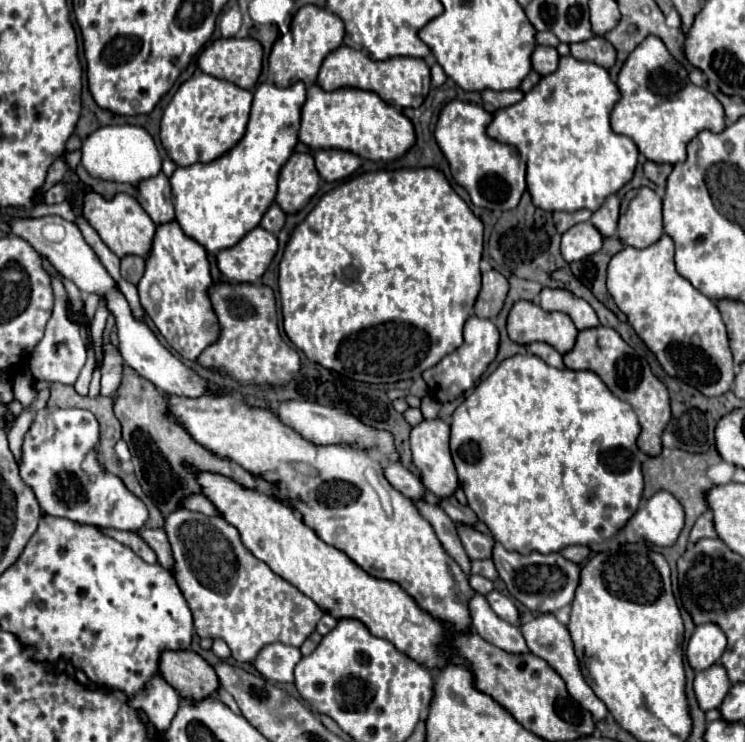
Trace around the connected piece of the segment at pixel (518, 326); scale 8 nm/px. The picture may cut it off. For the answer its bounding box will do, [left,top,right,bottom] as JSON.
[507,301,577,355]

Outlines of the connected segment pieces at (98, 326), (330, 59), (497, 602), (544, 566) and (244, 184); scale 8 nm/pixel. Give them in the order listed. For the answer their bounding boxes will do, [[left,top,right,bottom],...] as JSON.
[[91,300,109,364],[317,45,431,109],[485,591,521,627],[493,541,579,613],[169,83,303,253]]

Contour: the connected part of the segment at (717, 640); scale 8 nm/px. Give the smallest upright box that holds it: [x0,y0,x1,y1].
[687,623,727,673]

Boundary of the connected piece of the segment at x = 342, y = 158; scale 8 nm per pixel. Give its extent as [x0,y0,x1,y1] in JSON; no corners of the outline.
[315,151,361,181]

